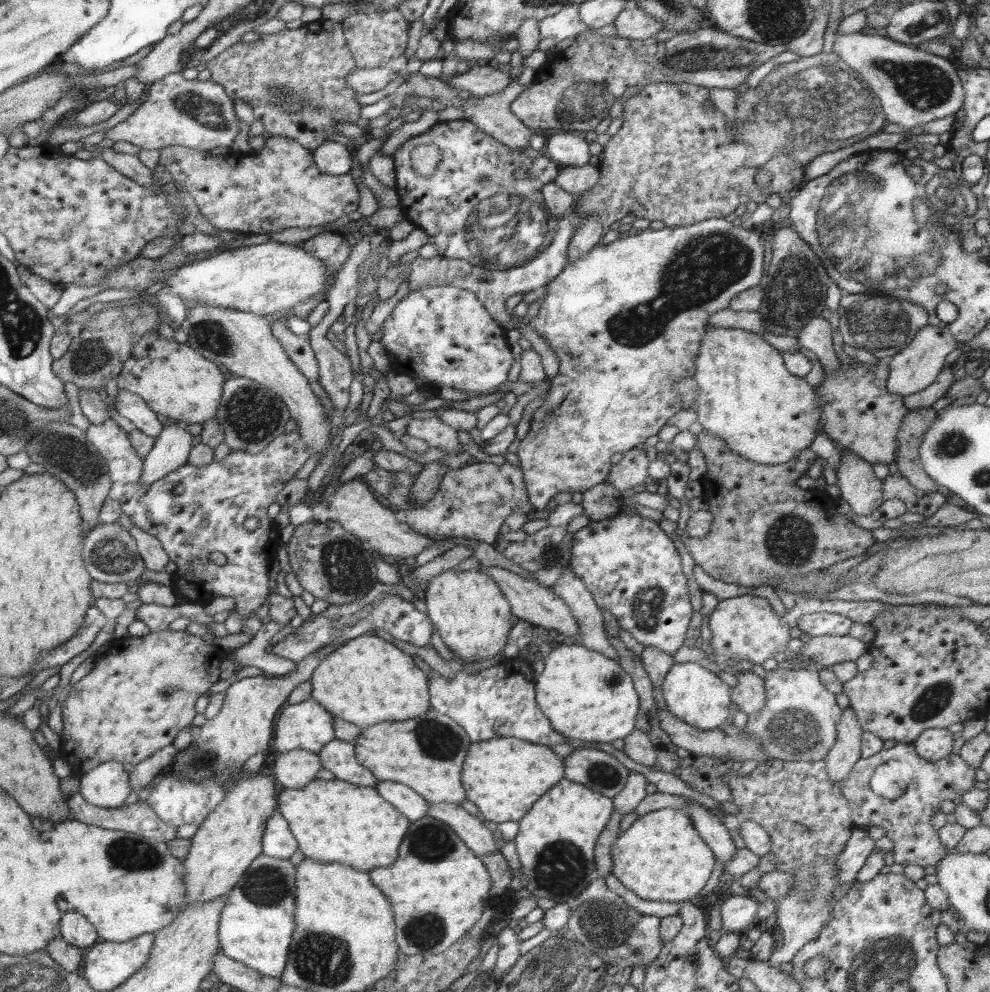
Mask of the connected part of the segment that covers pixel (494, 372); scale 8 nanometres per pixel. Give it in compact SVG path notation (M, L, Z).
M445 285L409 292L384 321L377 337L386 347L391 370L407 374L416 384L421 381L438 386L442 384L462 392L486 395L497 392L496 388L508 380L508 370L514 360L507 341L507 331L494 320L474 292Z

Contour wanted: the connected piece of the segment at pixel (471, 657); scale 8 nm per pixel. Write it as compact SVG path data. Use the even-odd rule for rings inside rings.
M454 568L442 571L438 576L434 575L427 583L425 603L430 621L456 661L462 660L462 663L473 664L484 662L500 654L506 648L508 634L513 628L512 622L510 622L511 606L501 593L499 586L484 571L478 569L458 571Z

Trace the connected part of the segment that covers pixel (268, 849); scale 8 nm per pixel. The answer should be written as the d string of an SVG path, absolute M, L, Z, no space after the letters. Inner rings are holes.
M274 811L264 829L262 852L277 859L289 859L298 849L299 844L290 830L288 821L280 811Z

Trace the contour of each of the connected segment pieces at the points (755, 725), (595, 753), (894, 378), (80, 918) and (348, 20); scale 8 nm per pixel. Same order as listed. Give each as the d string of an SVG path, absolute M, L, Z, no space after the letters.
M777 667L768 671L763 680L766 706L760 713L748 715L747 734L759 738L759 746L782 761L825 760L837 739L837 722L842 710L835 695L829 692L819 678L819 668L785 670Z
M575 748L564 759L564 777L613 799L626 784L630 770L599 749Z
M923 326L898 354L895 354L888 361L887 388L891 393L902 395L903 397L915 392L924 390L930 386L940 371L948 365L946 356L956 348L962 348L961 344L952 336L952 333L944 327Z
M69 910L59 920L59 934L71 945L83 950L98 942L98 933L86 917L79 912Z
M398 9L354 13L347 16L341 23L348 48L358 68L379 67L382 62L392 60L404 54L406 50L410 23Z

